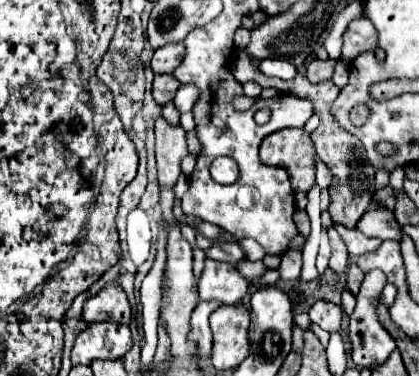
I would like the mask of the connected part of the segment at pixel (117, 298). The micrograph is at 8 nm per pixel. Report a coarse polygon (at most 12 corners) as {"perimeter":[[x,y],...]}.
{"perimeter":[[109,281],[83,303],[83,319],[129,323],[123,287]]}

